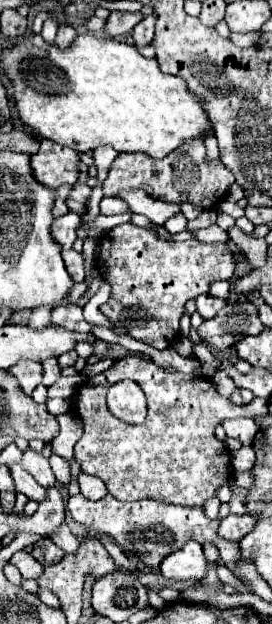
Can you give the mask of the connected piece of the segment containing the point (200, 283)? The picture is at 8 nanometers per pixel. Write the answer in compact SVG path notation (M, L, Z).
M124 223L108 231L100 241L100 255L96 267L102 279L110 285L110 299L100 307L100 311L116 325L128 331L130 337L148 343L156 349L170 347L180 335L180 317L188 299L208 293L212 281L232 279L234 275L234 257L224 243L200 243L198 239L188 241L162 241L150 229Z

